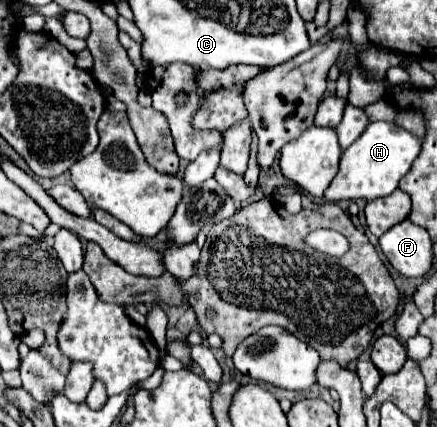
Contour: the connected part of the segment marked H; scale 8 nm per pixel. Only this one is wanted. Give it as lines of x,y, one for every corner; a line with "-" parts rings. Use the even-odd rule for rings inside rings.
375,121
369,123
361,137
343,151
339,161
339,173
335,175
333,183
325,191
327,201
341,201
341,199
377,199
393,193
399,185
399,179
409,171
413,159
421,151
421,141
413,137
409,131
401,129
395,123

